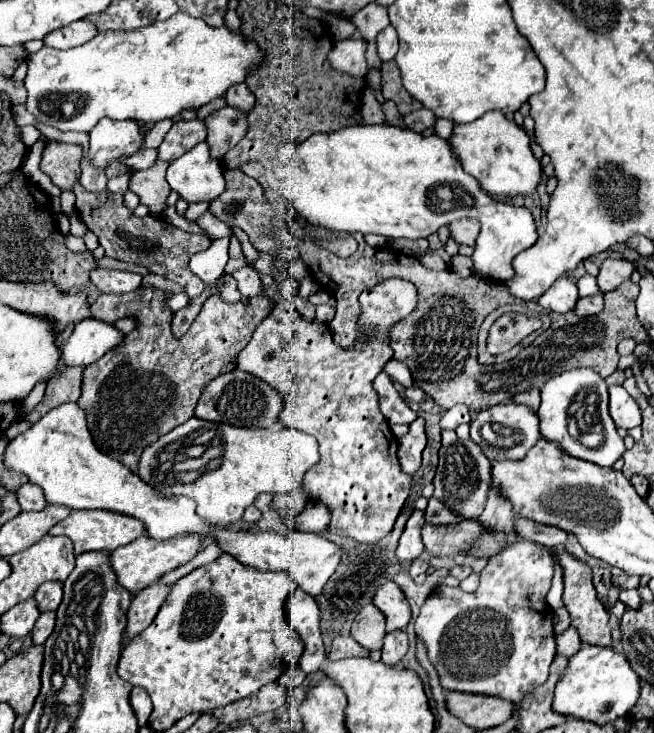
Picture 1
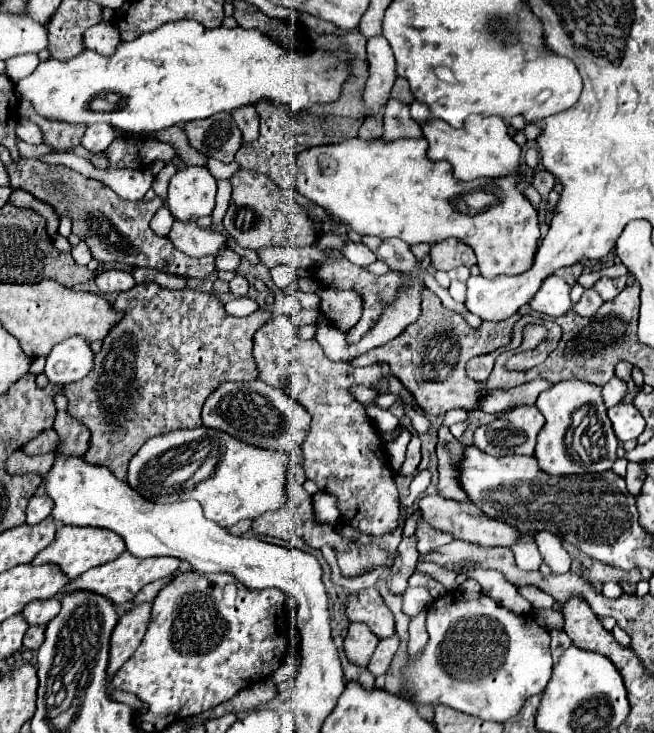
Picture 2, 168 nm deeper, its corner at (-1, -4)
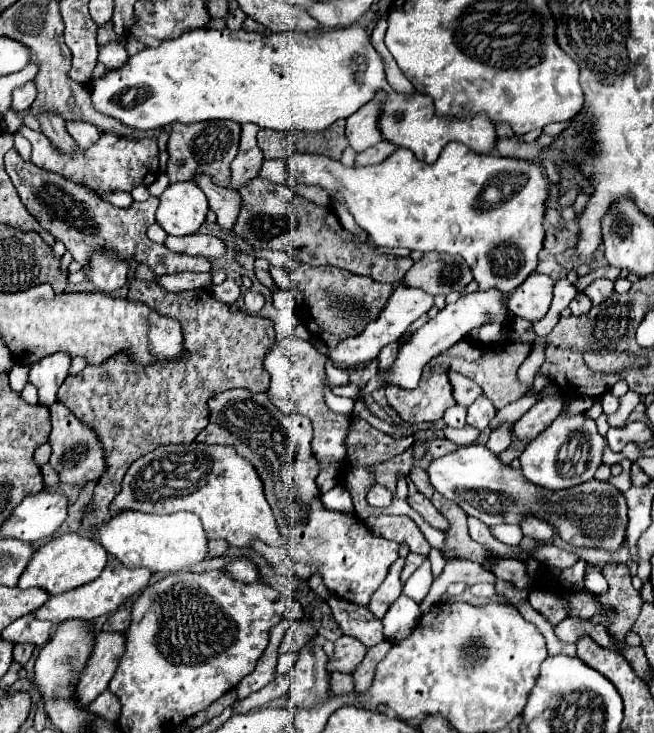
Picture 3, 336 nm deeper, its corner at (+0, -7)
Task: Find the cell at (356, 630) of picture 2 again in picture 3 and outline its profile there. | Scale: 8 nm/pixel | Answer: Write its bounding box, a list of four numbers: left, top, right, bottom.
[327,635,367,673]

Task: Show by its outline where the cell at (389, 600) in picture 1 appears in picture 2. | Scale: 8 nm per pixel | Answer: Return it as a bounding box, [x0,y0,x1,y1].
[348,588,396,638]

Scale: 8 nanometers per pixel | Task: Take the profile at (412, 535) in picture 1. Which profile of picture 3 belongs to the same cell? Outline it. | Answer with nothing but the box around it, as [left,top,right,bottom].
[369,559,405,619]

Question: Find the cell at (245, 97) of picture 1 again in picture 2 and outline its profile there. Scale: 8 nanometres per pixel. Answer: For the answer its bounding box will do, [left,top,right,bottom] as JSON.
[232,106,258,142]

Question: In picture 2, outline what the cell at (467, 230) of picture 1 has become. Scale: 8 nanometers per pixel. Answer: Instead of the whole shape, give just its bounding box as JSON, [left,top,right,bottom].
[430,238,476,270]

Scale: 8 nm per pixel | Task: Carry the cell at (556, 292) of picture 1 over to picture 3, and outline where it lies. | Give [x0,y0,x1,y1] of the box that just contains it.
[507,273,555,321]

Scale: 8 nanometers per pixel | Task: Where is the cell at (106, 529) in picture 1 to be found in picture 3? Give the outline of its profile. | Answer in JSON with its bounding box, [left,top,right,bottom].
[17,533,107,595]

